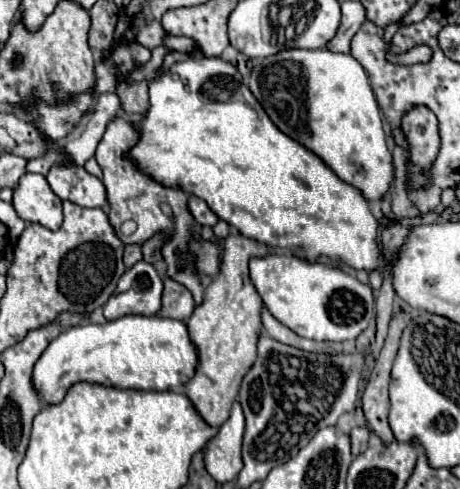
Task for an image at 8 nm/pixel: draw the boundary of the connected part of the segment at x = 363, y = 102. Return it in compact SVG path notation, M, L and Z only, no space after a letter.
M283 50L279 54L253 60L249 90L265 108L273 124L315 152L343 182L359 188L367 200L379 200L389 192L393 182L393 164L387 150L381 112L363 66L351 54L335 54L323 50Z

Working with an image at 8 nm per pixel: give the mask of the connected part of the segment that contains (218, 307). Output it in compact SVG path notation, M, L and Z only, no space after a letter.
M231 234L225 244L223 244L225 252L221 258L221 272L219 276L207 286L205 290L205 300L201 306L195 308L195 312L191 314L191 318L187 320L187 330L189 330L189 338L193 342L193 346L197 348L197 368L195 368L195 376L185 384L185 396L193 402L195 410L199 412L199 416L209 424L209 426L221 426L231 412L231 404L233 398L237 398L239 392L239 384L243 374L251 368L251 364L255 362L257 356L257 338L259 338L259 330L261 330L261 306L263 300L257 294L255 286L249 280L249 258L251 256L265 256L267 248L261 246L259 242L245 238L241 234Z

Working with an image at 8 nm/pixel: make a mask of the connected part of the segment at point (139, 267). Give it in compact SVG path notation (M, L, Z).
M141 260L121 276L115 292L105 304L105 318L117 320L127 314L155 316L161 308L161 292L163 280L157 270Z

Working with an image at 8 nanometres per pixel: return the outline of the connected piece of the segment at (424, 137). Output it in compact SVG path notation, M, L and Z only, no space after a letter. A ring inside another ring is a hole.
M413 108L403 118L403 132L409 140L409 160L411 160L405 184L411 188L425 186L427 180L421 174L435 160L441 144L437 116L429 108Z

